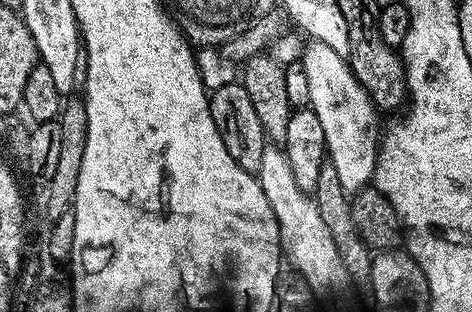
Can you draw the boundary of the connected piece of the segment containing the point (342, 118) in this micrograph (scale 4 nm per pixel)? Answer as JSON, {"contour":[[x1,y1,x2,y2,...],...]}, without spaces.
{"contour":[[306,42,300,62,303,73,307,73,307,86,311,92,309,106,323,124,327,162,335,167,345,192,359,192,373,183,373,174,376,172,378,108,373,106,373,100,369,98,363,85,359,85,359,81,353,76,348,58,335,53,331,45]]}

